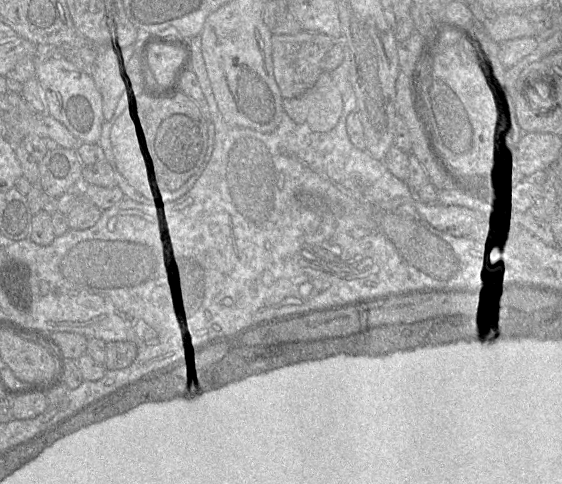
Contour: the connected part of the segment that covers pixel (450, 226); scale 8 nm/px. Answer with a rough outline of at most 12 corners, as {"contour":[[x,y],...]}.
{"contour":[[414,206],[431,226],[468,236],[483,218],[463,206]]}

